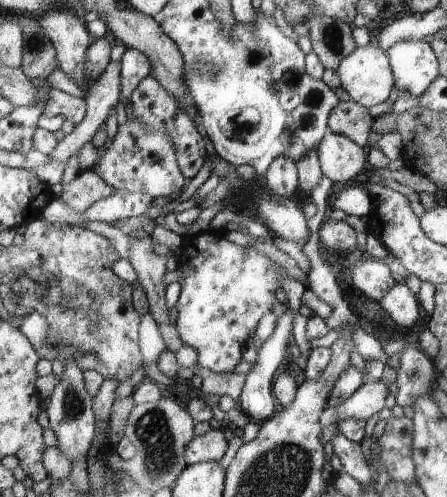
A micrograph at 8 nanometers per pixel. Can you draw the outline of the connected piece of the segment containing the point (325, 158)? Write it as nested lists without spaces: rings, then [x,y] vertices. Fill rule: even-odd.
[[[329,131],[316,148],[321,171],[332,182],[351,184],[366,168],[366,152],[349,137]]]

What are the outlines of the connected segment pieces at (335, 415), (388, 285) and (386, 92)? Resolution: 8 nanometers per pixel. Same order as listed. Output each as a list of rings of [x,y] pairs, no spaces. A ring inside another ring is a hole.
[[[382,379],[366,381],[341,405],[327,408],[322,412],[321,425],[330,426],[347,418],[367,421],[384,408],[390,388]]]
[[[366,260],[357,266],[350,266],[352,272],[352,284],[368,296],[370,300],[382,300],[383,296],[395,285],[394,278],[390,274],[390,268],[376,260]]]
[[[371,44],[358,47],[350,56],[342,60],[336,73],[340,77],[341,87],[348,92],[351,100],[357,101],[359,105],[367,109],[380,104],[380,102],[386,102],[396,86],[388,52],[382,48],[375,48]]]

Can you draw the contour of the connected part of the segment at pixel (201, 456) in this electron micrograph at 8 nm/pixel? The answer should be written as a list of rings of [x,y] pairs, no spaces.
[[[211,429],[204,436],[195,436],[185,448],[184,460],[187,466],[199,463],[219,460],[226,454],[228,448],[228,430]]]

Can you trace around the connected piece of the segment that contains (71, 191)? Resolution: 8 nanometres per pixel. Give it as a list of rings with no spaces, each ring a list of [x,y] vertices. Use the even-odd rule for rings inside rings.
[[[93,169],[79,171],[74,180],[62,185],[62,192],[58,197],[62,202],[70,205],[75,211],[84,212],[97,200],[110,196],[115,191]]]

